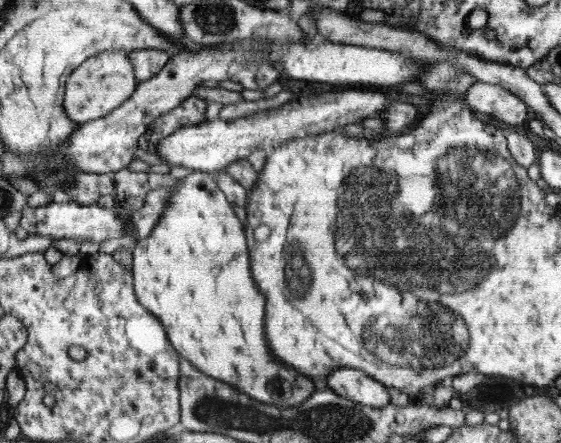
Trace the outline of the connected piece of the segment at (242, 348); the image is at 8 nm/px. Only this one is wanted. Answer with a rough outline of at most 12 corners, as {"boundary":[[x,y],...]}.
{"boundary":[[213,173],[136,240],[137,299],[180,357],[261,403],[279,362],[247,232]]}

